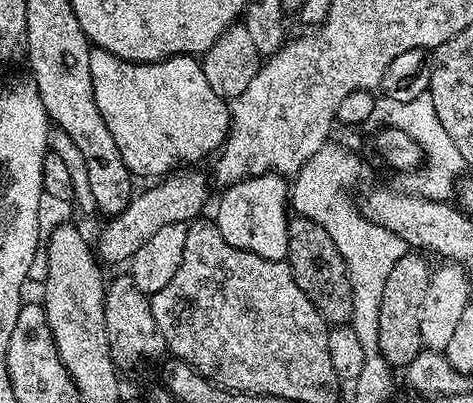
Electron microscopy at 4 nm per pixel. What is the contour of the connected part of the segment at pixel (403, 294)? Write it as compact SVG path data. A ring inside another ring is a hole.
M407 251L405 256L392 266L392 274L384 282L384 294L380 294L380 354L390 363L391 369L405 370L424 351L420 338L420 306L432 271L426 265L425 255L417 251Z

